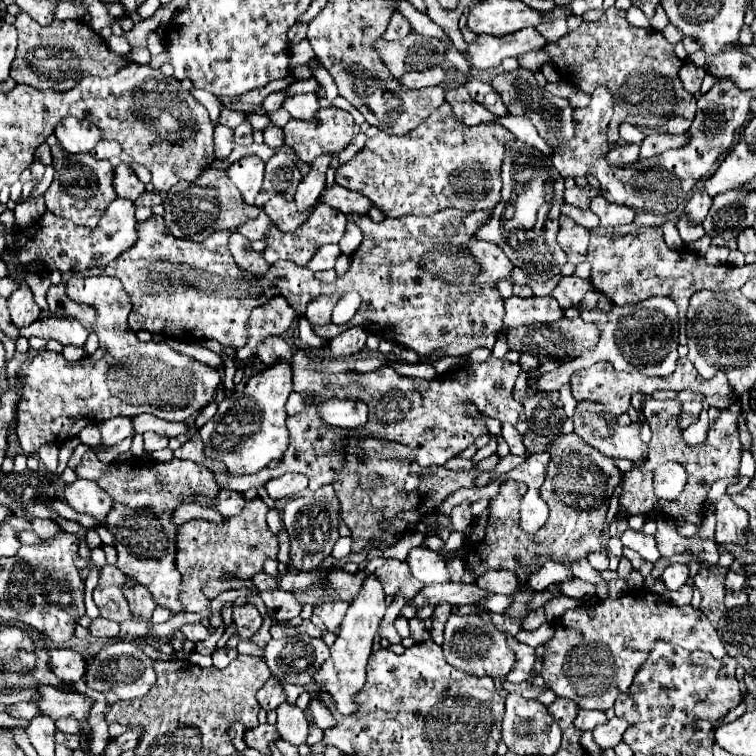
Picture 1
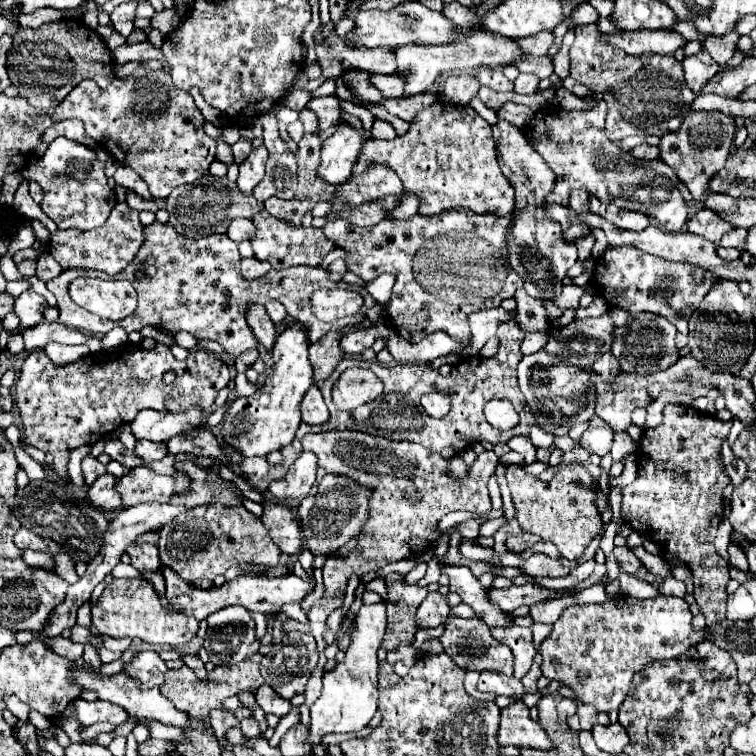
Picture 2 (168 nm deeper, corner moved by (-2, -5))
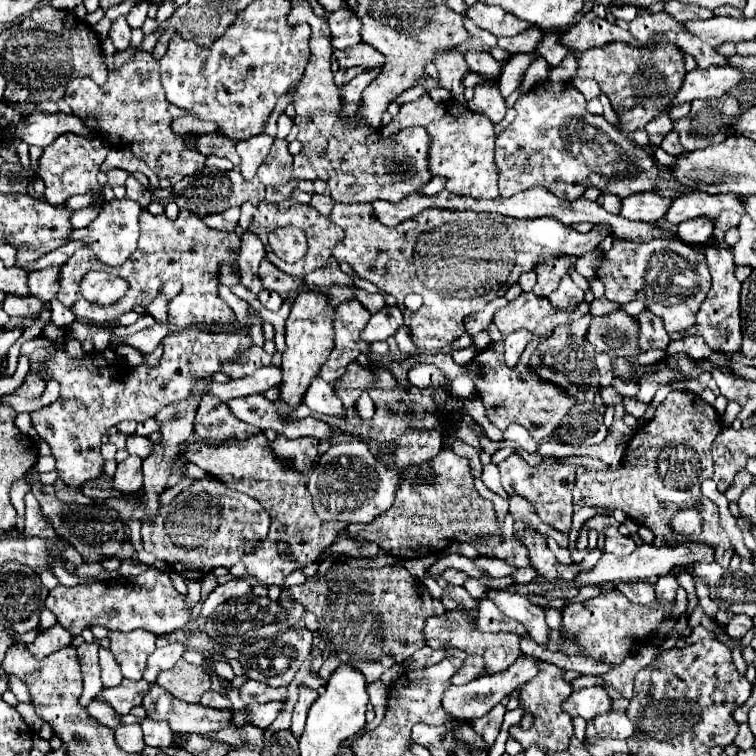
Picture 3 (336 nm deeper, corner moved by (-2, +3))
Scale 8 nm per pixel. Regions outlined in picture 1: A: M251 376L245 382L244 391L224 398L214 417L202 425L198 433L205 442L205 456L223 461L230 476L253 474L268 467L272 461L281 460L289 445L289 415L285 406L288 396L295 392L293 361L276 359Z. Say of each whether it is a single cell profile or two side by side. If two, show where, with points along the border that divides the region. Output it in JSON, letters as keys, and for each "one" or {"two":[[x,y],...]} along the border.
{"A":"one"}

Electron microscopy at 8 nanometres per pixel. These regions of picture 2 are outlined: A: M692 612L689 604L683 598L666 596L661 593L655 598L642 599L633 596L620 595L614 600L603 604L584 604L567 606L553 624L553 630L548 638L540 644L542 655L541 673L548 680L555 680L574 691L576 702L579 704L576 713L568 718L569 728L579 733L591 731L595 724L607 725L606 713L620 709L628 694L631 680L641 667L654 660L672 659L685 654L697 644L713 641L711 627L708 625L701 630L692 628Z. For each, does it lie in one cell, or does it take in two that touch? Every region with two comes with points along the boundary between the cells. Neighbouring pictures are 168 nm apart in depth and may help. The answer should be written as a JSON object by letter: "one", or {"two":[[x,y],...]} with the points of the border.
{"A":{"two":[[579,705],[582,703],[593,706],[605,714]]}}

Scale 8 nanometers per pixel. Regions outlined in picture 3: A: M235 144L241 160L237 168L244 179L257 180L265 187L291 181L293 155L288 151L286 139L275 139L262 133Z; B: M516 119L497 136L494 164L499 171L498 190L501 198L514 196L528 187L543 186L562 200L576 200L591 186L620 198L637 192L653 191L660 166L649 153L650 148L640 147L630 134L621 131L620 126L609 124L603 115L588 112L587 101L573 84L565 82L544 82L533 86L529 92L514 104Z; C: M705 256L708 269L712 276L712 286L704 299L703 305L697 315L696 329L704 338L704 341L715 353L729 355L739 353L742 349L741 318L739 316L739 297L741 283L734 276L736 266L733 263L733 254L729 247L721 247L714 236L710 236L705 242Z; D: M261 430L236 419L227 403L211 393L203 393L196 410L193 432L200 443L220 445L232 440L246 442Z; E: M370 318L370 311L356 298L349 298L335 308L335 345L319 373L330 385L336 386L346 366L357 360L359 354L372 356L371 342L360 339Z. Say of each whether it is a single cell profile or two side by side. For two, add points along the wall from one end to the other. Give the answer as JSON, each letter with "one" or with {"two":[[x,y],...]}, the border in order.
{"A":{"two":[[274,138],[269,152],[256,171],[256,179]]},"B":"one","C":"one","D":"one","E":"one"}

